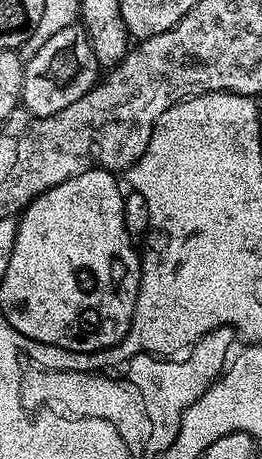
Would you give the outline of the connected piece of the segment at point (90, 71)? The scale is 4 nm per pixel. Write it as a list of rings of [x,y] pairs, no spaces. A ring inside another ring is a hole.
[[[74,24],[53,34],[33,58],[23,67],[23,84],[20,101],[28,115],[49,117],[60,113],[87,95],[98,83],[101,74],[92,44],[82,25]]]

